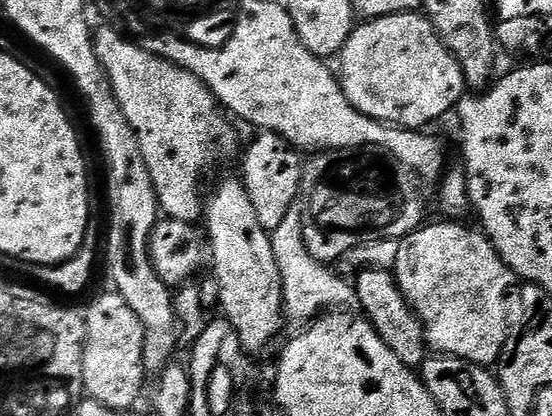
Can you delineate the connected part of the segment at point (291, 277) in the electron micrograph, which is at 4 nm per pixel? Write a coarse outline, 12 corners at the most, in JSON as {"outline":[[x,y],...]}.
{"outline":[[303,208],[270,230],[291,309],[347,311],[355,286],[309,255]]}

